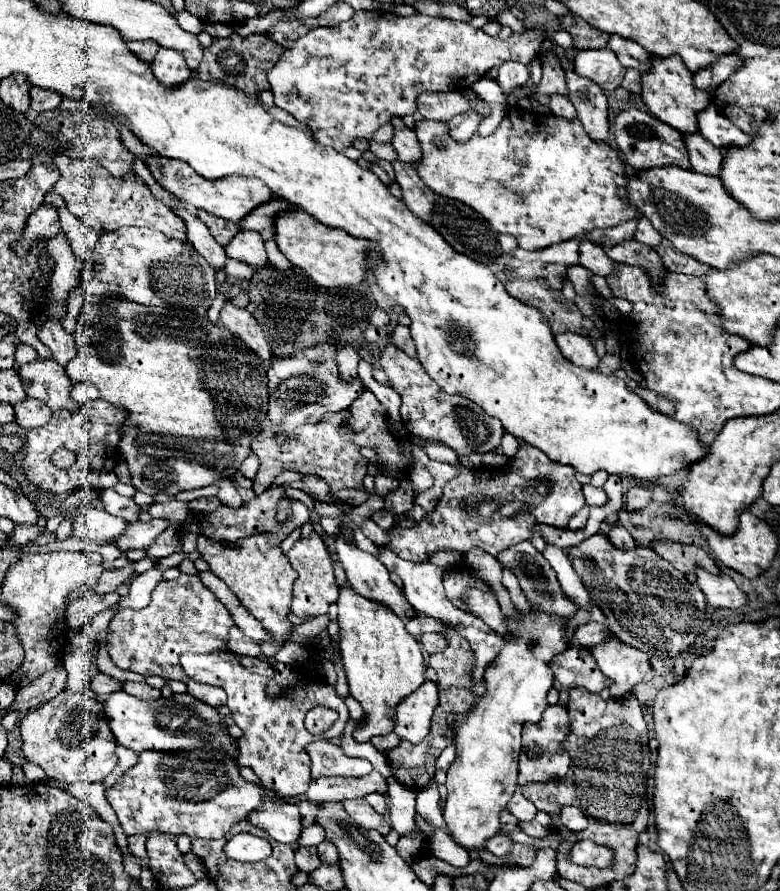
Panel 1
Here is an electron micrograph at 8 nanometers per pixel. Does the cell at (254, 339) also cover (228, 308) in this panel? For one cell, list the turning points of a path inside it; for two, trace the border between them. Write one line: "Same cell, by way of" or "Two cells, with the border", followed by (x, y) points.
Same cell, by way of (250, 339)

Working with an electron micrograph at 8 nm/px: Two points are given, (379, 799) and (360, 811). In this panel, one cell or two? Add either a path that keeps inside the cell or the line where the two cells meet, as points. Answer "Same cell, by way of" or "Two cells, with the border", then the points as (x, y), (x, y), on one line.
Two cells, with the border (364, 797), (364, 800), (366, 800), (366, 802), (370, 804), (370, 806), (374, 808), (376, 812), (378, 812), (378, 814), (386, 814)

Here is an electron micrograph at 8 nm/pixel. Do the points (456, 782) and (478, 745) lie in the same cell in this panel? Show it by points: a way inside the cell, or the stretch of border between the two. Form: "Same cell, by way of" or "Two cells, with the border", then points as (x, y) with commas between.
Same cell, by way of (466, 766)

